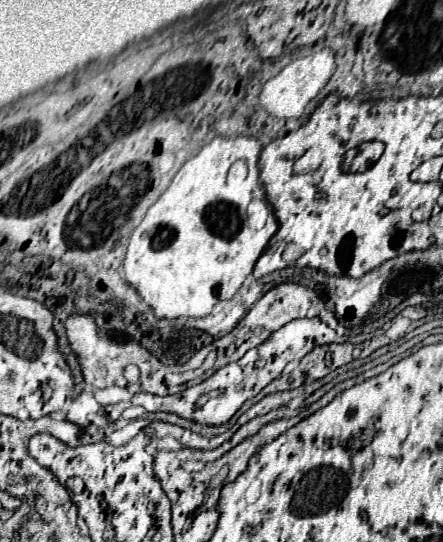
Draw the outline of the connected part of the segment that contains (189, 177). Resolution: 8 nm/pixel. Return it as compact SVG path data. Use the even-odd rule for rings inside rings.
M214 137L208 145L202 147L198 155L188 159L182 169L172 179L170 187L160 195L160 199L148 209L144 221L136 227L130 237L124 273L126 281L142 295L142 299L154 309L158 317L206 317L218 301L232 299L234 293L242 287L244 279L252 273L256 259L262 255L270 237L278 231L278 221L266 221L260 231L250 231L242 227L244 209L252 199L264 199L260 189L260 171L258 155L262 143L254 137ZM240 159L240 181L230 179L230 165Z

